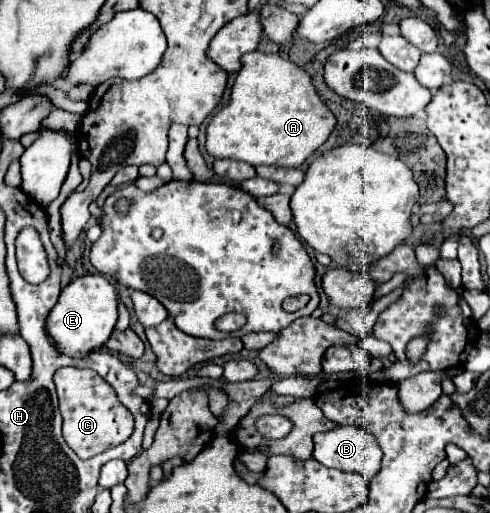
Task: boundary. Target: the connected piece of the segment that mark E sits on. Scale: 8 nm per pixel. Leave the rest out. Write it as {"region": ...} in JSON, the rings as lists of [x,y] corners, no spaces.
{"region":[[[101,274],[79,276],[61,290],[59,302],[55,304],[47,318],[47,330],[53,342],[59,346],[59,350],[63,350],[63,354],[83,358],[83,354],[89,354],[91,350],[103,346],[109,340],[119,318],[117,306],[119,306],[117,290],[105,276]]]}

